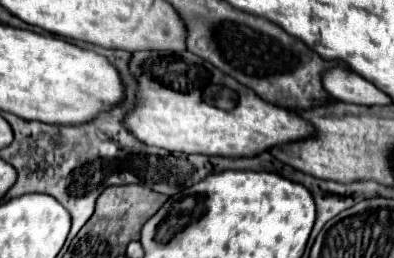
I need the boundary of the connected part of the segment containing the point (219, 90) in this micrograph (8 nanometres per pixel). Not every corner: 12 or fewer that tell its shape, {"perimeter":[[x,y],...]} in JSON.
{"perimeter":[[133,52],[123,126],[255,156],[309,126],[197,54]]}

